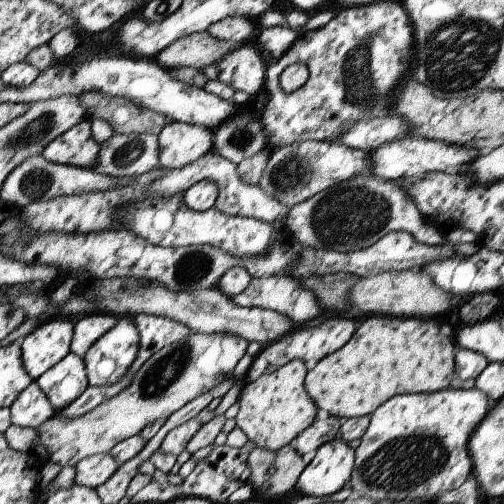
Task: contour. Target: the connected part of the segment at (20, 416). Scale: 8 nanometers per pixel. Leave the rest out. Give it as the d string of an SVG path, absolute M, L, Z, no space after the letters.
M36 381L32 382L26 390L22 390L9 408L13 424L35 429L54 417L56 412Z

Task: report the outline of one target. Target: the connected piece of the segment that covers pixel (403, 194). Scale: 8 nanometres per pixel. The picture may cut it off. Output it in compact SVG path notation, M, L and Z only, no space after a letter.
M358 174L293 206L286 218L286 229L286 235L296 238L302 246L336 252L368 248L392 231L410 232L428 246L449 244L442 233L428 226L414 200L398 182L366 174Z

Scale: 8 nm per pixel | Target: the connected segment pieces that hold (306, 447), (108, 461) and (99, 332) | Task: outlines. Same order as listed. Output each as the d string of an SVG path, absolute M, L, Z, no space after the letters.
M328 417L325 420L316 418L310 428L306 428L289 444L300 456L308 452L316 452L320 446L336 439L336 434L342 426L342 420L338 417Z
M97 454L86 457L76 466L75 484L87 486L88 488L98 488L100 484L104 484L116 470L118 470L118 462L114 460L114 456L110 454Z
M92 312L75 319L71 351L83 357L88 348L92 348L98 342L98 338L102 338L110 328L116 326L118 319L116 315L102 312Z

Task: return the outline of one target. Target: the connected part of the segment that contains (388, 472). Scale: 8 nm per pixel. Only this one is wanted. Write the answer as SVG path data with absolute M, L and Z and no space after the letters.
M448 387L440 392L393 396L370 415L370 424L362 435L360 445L355 449L354 470L350 480L354 496L374 502L428 502L436 499L442 492L460 488L473 472L468 441L478 424L486 418L488 411L488 396L474 387L468 390Z

